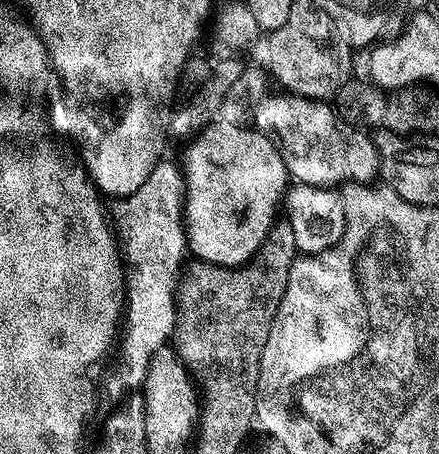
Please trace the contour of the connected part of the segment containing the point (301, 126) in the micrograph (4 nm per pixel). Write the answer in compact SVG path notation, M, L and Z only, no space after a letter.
M280 93L274 98L273 95L268 97L255 108L254 125L262 134L272 135L275 139L294 183L337 188L340 182L369 184L373 177L378 177L381 155L377 152L376 141L365 135L368 133L342 128L334 107L324 101Z

